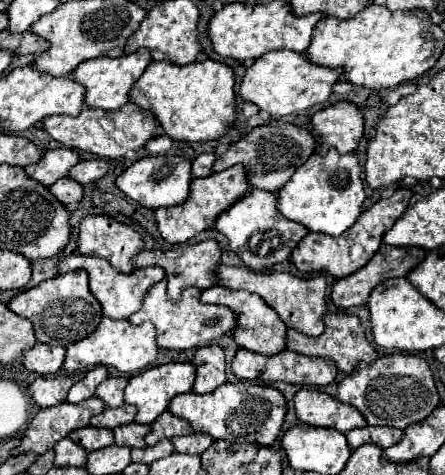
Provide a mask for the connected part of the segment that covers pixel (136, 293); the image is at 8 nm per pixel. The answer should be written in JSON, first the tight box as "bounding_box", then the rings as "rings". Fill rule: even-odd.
{"bounding_box":[57,255,163,319],"rings":[[[67,255],[65,259],[61,259],[57,263],[57,273],[71,273],[73,269],[83,269],[89,275],[89,289],[93,293],[93,297],[101,303],[103,307],[103,315],[111,317],[111,319],[129,319],[135,311],[141,309],[143,297],[145,293],[163,279],[163,269],[161,267],[145,267],[145,269],[135,269],[133,273],[125,275],[115,271],[113,267],[109,267],[109,263],[105,259],[99,257],[83,257],[83,255]]]}

